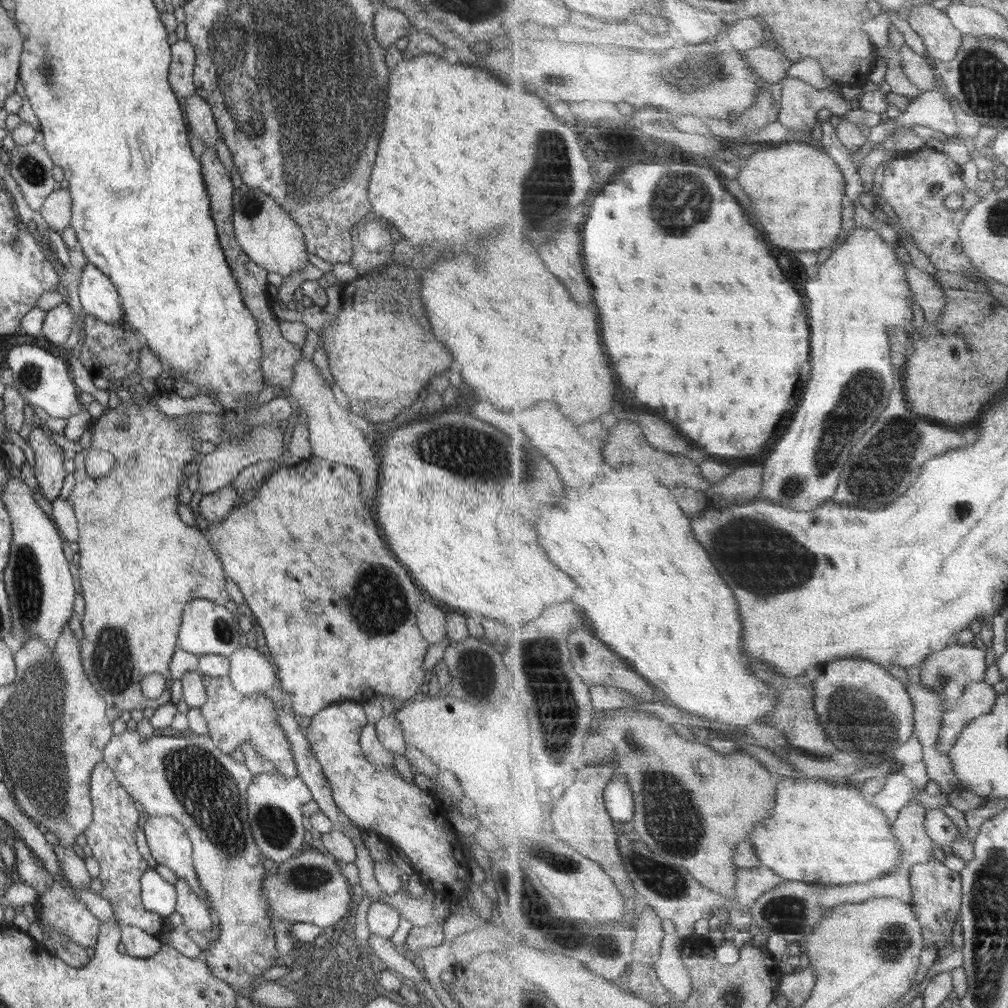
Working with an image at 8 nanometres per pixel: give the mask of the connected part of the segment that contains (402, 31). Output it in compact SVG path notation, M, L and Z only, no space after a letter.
M375 5L372 18L374 39L384 50L391 46L397 38L406 36L412 27L407 17L395 6Z

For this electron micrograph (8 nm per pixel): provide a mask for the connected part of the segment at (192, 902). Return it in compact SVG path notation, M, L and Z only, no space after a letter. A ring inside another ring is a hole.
M179 877L176 878L174 889L176 890L174 911L181 916L184 929L195 930L200 934L204 934L204 930L211 930L214 915L209 905L205 904Z

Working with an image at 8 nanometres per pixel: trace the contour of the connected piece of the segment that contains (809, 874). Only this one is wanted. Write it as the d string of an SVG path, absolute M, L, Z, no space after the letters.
M781 776L777 786L775 814L765 820L765 826L757 826L751 838L755 840L753 844L741 842L737 846L735 865L739 869L769 866L779 876L802 883L831 886L867 884L890 874L901 863L902 846L894 835L892 824L880 808L863 798L859 785L837 788L837 786L831 786L825 778L819 777Z

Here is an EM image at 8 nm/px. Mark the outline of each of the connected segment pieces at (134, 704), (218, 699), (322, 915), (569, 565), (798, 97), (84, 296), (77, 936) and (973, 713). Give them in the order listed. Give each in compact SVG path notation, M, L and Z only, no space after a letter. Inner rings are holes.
M140 389L134 403L119 400L116 407L103 412L88 425L90 446L81 449L74 457L73 490L66 501L71 505L78 530L77 571L81 595L85 601L85 614L80 618L82 638L79 656L83 670L93 684L95 692L105 701L105 717L110 723L125 711L156 709L169 703L172 676L169 662L176 649L181 623L181 609L191 599L205 599L224 606L229 600L224 586L224 570L218 556L212 551L205 534L197 527L185 525L177 515L179 488L187 484L183 466L198 458L199 440L193 437L188 422L194 413L171 418L163 414L153 402L158 391ZM120 416L124 423L118 425ZM90 450L105 450L113 456L113 467L103 477L92 478L85 472L83 460ZM148 674L163 675L165 689L155 700L143 696L140 682Z
M202 675L202 683L206 701L199 710L207 724L207 736L221 752L230 754L241 741L249 741L259 756L272 762L279 775L285 778L297 775L289 741L275 720L276 706L266 694L243 695L233 688L230 678L225 676L215 678Z
M305 849L275 867L277 873L266 872L262 880L262 893L268 904L270 921L307 922L325 930L347 912L350 886L331 854Z
M605 464L603 476L599 478L601 484L595 484L587 490L569 492L567 500L577 504L577 510L559 510L559 508L543 508L541 518L537 520L537 534L541 540L541 546L547 550L547 556L563 570L577 580L579 588L575 590L571 602L579 604L584 609L584 615L592 625L597 625L597 638L601 638L609 646L612 652L622 656L631 667L641 676L644 676L653 686L657 686L666 693L674 704L687 713L703 717L713 723L722 723L731 726L749 727L749 725L764 725L765 717L769 717L778 705L778 692L775 692L769 684L765 684L761 678L753 676L749 670L745 656L743 656L743 624L739 614L737 598L733 596L733 590L725 584L725 580L719 576L716 564L713 564L712 556L695 536L692 519L690 519L679 506L675 493L667 488L660 480L643 464Z
M787 77L782 80L781 90L781 114L780 122L791 132L800 134L812 130L813 126L820 122L818 115L821 110L829 110L832 115L842 118L845 112L851 110L849 101L843 100L840 91L819 90L811 86L808 82Z
M87 261L80 273L78 297L81 304L79 316L90 314L107 324L121 324L122 308L119 295L111 281Z
M53 878L52 887L38 894L33 909L43 919L47 935L59 931L83 948L96 946L100 922L74 897L62 878Z
M983 680L969 683L958 704L944 712L940 740L938 740L940 751L948 753L955 746L963 729L973 719L991 713L997 697L998 694L993 690L993 685L988 682Z

